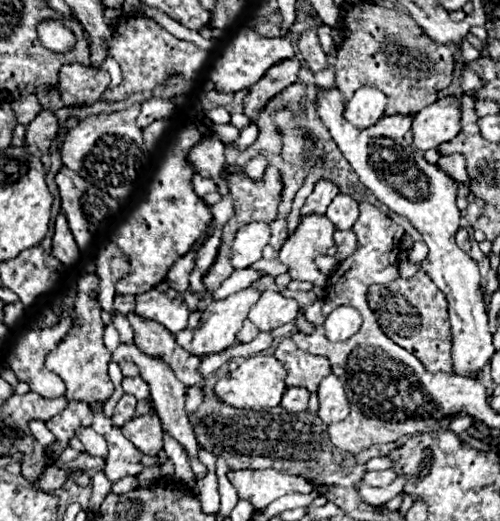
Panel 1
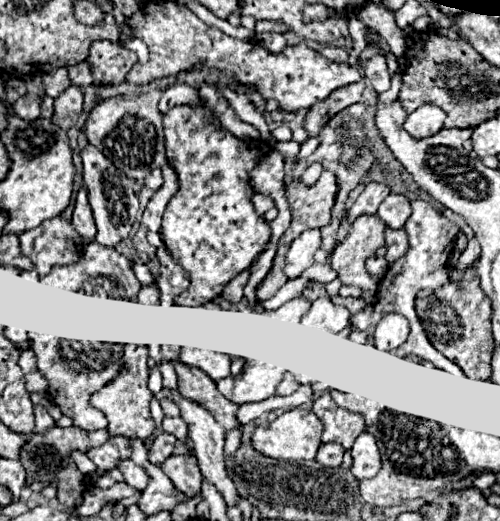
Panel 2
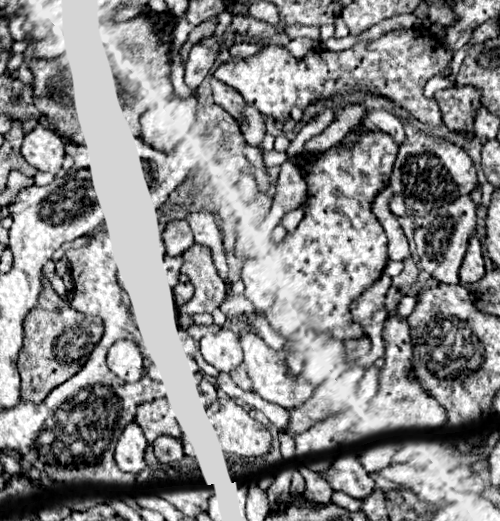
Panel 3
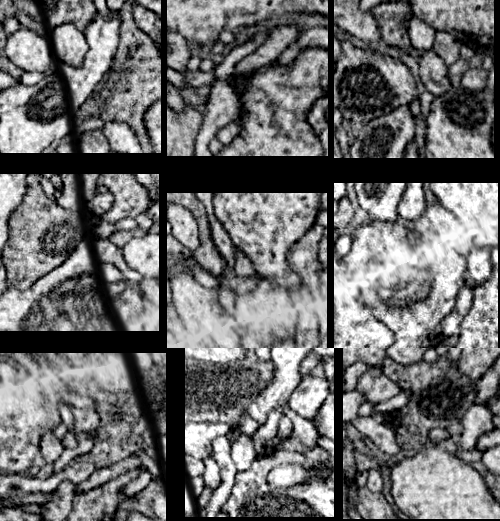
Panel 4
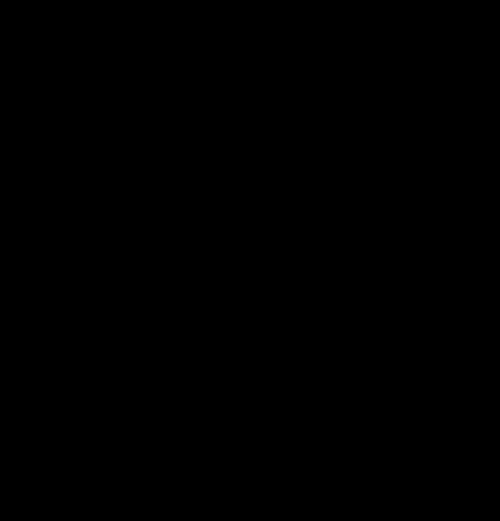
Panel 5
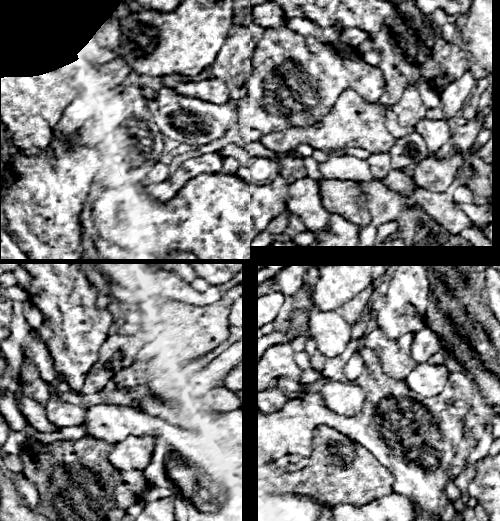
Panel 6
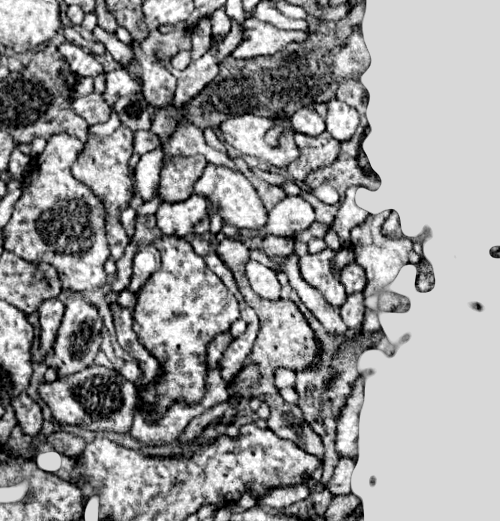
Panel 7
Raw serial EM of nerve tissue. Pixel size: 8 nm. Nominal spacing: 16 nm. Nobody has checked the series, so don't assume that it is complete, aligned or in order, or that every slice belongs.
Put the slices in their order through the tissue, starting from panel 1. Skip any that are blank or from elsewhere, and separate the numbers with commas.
1, 2, 3, 4, 6, 7

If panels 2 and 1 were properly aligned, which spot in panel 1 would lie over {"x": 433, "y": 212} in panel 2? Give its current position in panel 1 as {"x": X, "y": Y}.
{"x": 378, "y": 215}

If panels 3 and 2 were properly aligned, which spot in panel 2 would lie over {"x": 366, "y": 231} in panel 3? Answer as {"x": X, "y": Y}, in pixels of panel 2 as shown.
{"x": 183, "y": 210}

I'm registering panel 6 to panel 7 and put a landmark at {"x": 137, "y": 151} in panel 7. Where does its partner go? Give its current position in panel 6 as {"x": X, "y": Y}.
{"x": 370, "y": 156}

